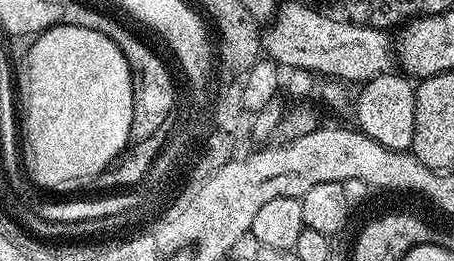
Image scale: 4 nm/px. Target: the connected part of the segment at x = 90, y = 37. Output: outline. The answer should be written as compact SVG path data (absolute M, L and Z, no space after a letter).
M61 24L59 26L50 27L43 32L39 38L38 46L32 52L29 71L31 72L31 91L23 95L25 102L25 113L21 115L21 143L25 148L27 146L27 155L25 159L25 167L29 172L29 178L35 187L46 189L52 187L53 190L59 191L66 187L67 183L79 183L82 179L91 181L95 175L100 174L107 168L111 167L116 160L123 154L129 146L129 138L131 136L131 121L133 119L131 89L131 70L129 69L125 57L121 53L121 49L117 49L115 39L108 36L108 32L98 31L97 29L85 29L77 25Z

